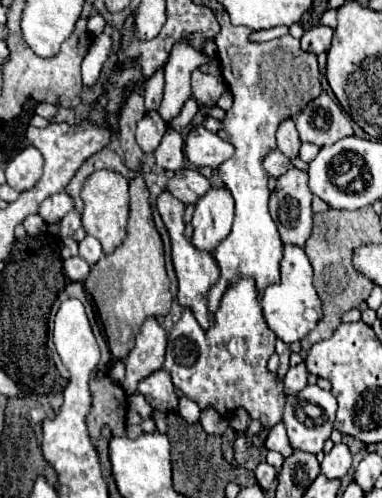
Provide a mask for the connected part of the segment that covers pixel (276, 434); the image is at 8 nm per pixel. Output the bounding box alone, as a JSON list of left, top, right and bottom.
[265,422,293,458]

